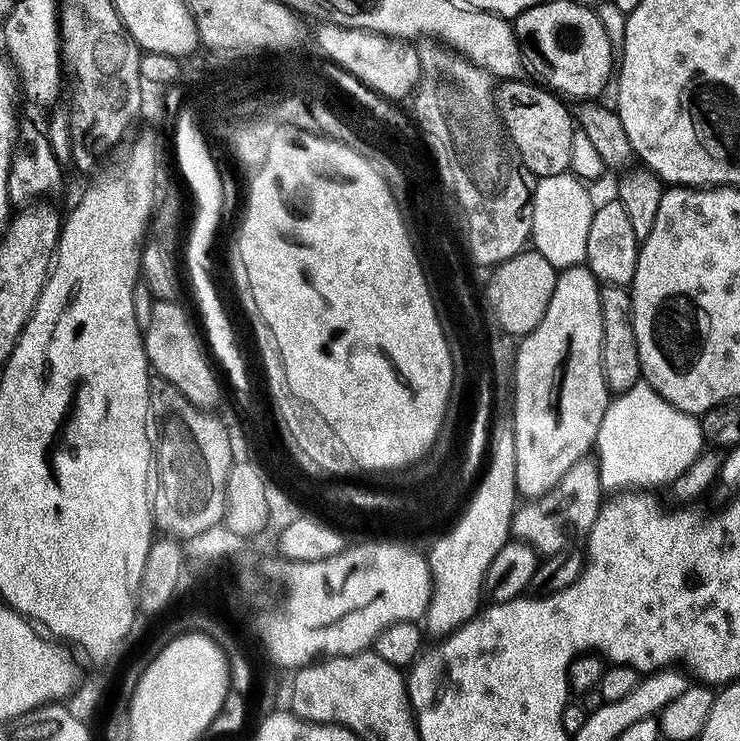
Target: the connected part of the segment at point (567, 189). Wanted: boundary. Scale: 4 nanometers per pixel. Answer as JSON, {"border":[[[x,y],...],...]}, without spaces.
{"border":[[[567,171],[558,175],[539,177],[530,196],[530,242],[557,270],[572,268],[586,262],[587,235],[596,209],[589,188],[575,174]]]}

